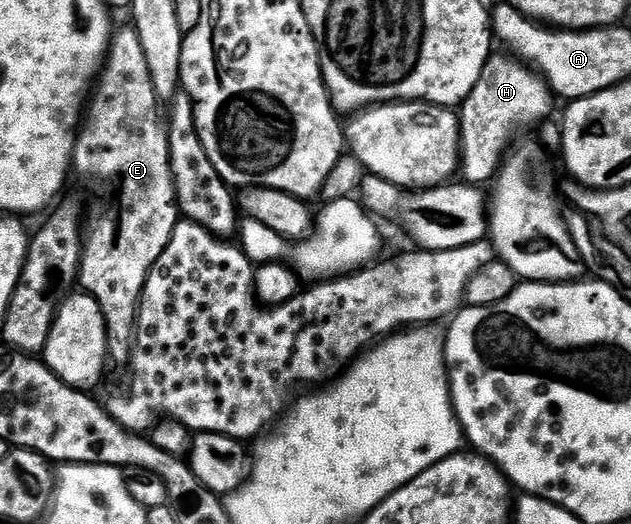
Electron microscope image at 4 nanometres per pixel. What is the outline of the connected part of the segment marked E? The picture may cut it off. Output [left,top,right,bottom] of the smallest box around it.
[72,25,180,365]

